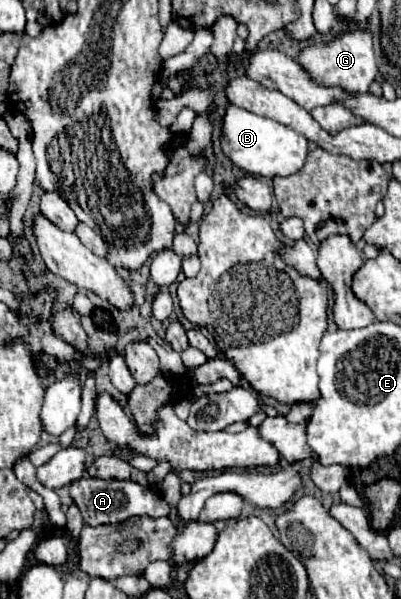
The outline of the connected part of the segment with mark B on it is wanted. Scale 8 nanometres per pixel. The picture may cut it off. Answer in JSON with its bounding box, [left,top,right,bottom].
[222,105,308,179]

